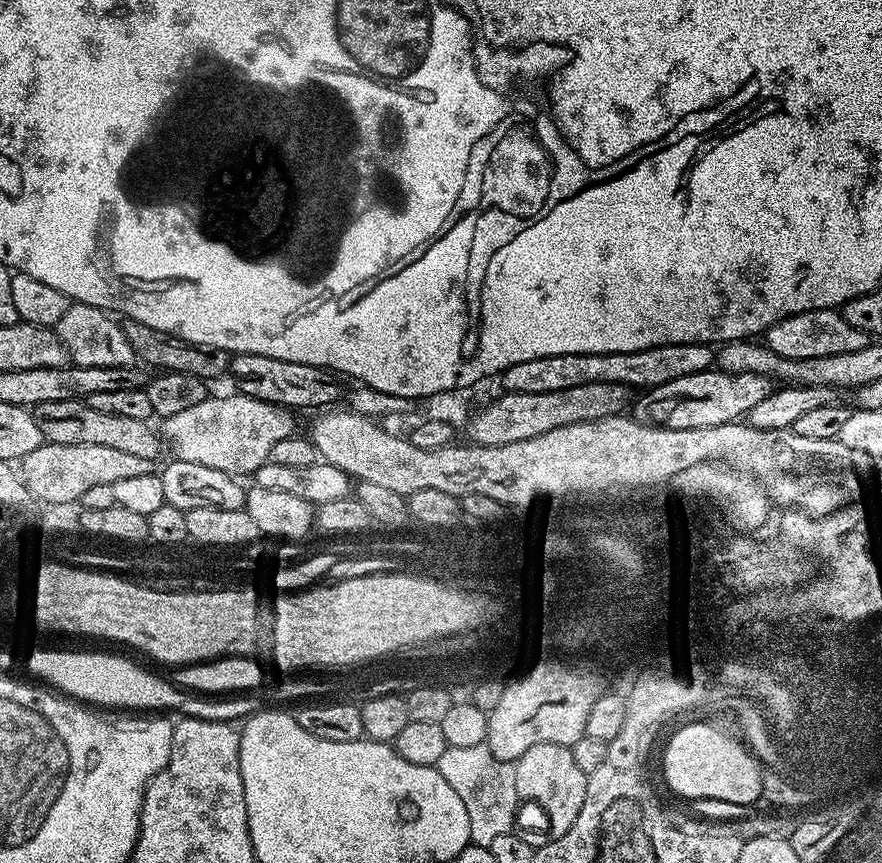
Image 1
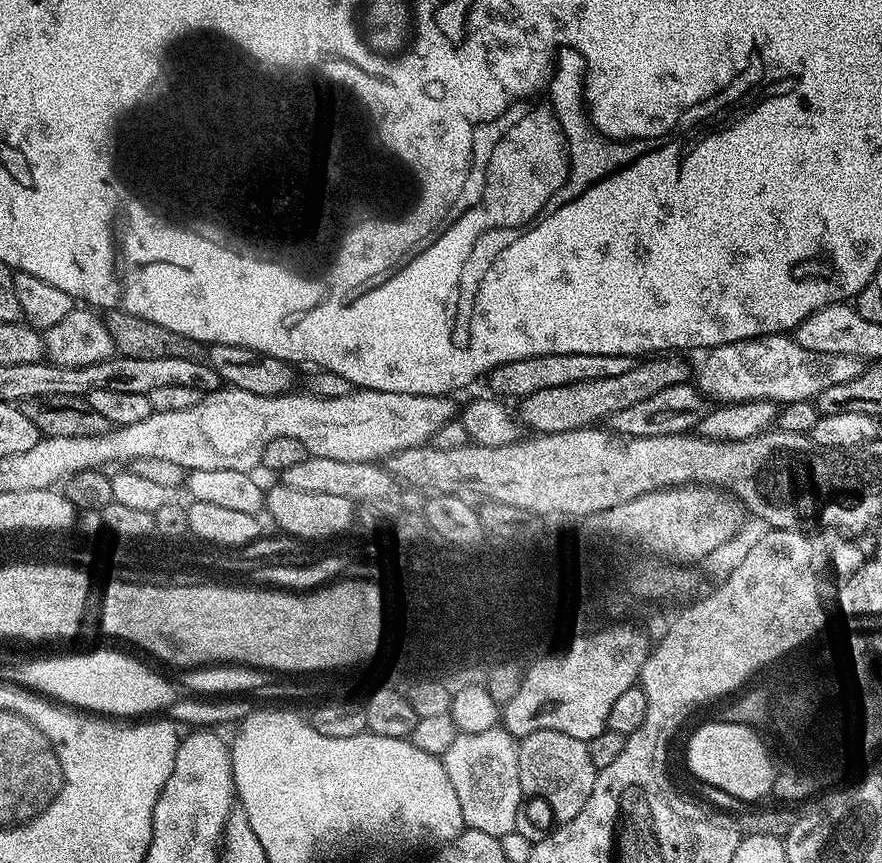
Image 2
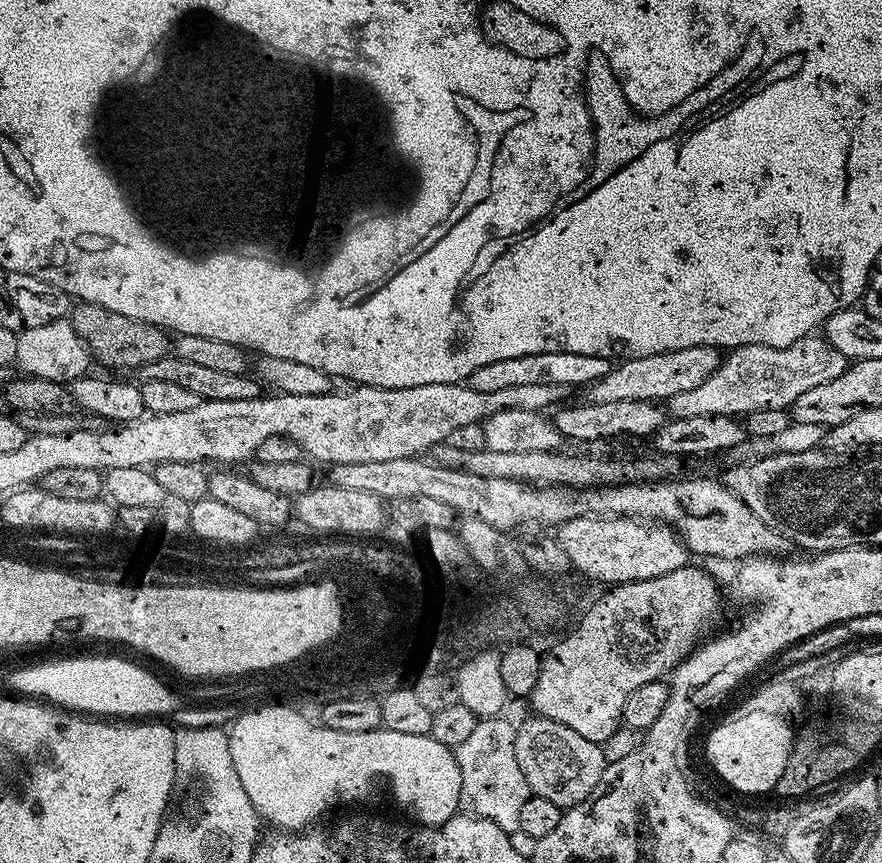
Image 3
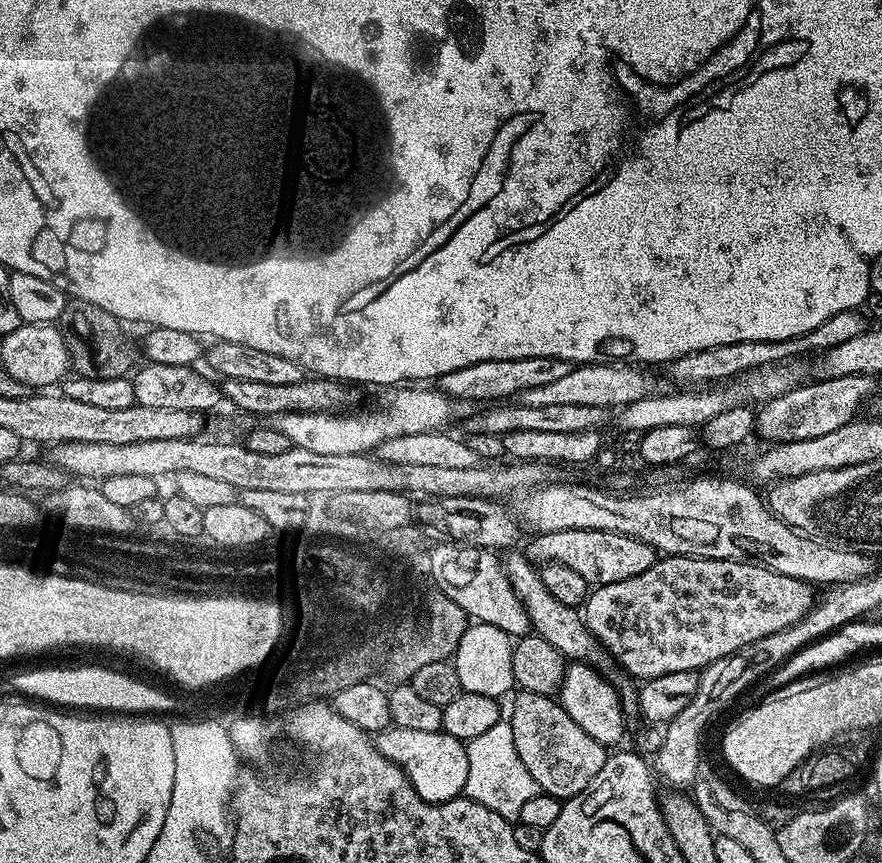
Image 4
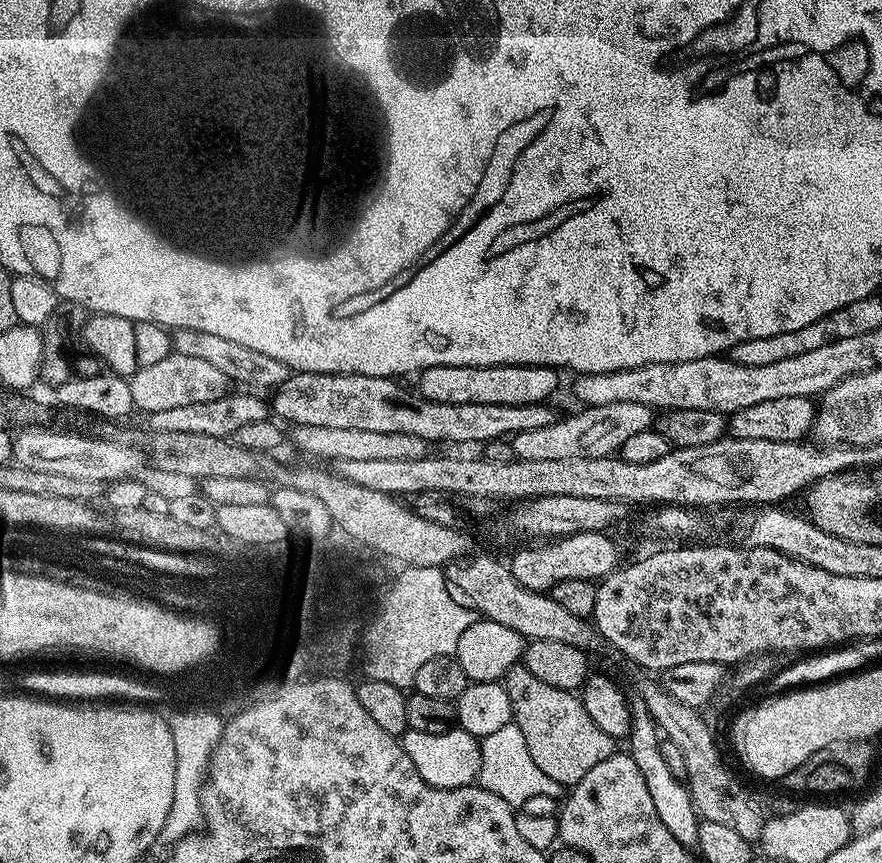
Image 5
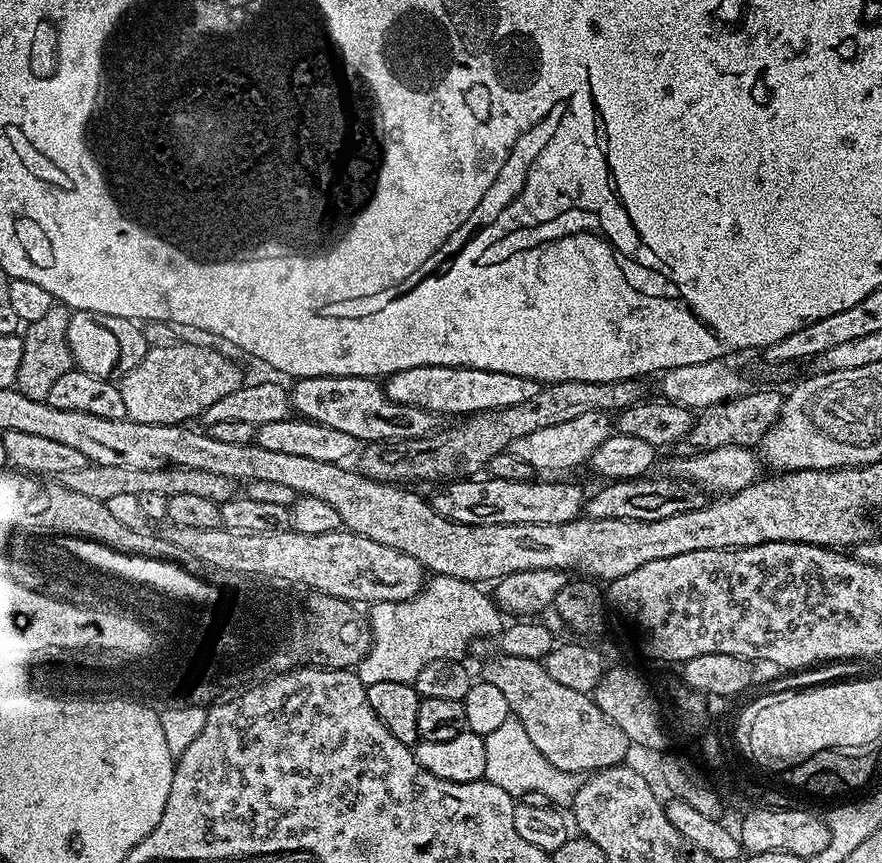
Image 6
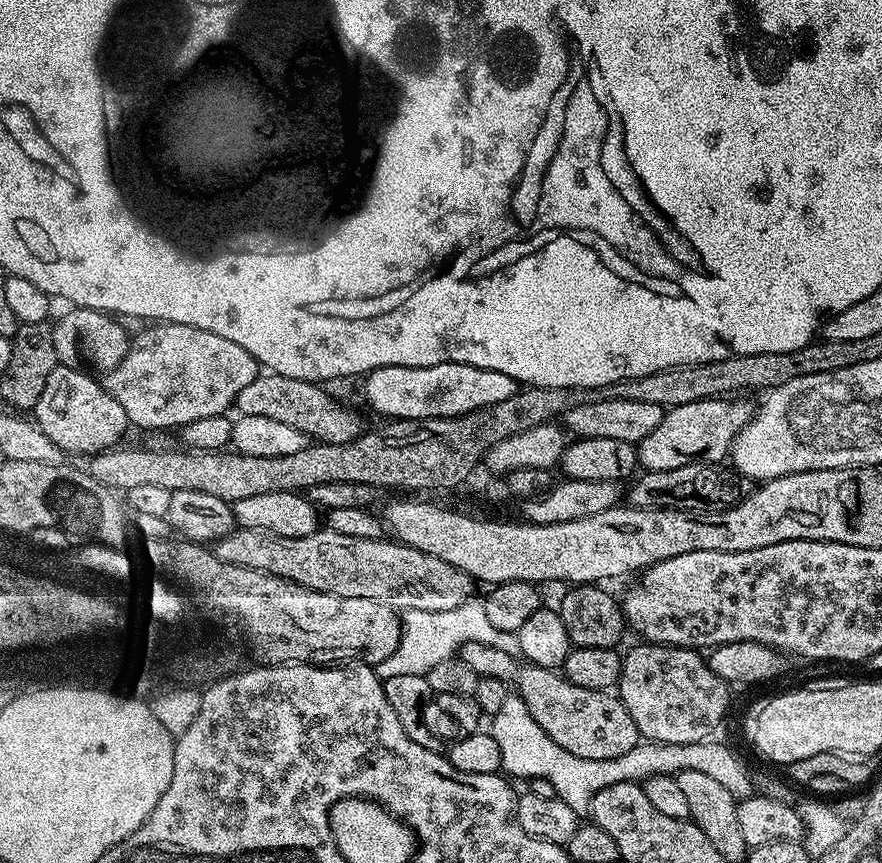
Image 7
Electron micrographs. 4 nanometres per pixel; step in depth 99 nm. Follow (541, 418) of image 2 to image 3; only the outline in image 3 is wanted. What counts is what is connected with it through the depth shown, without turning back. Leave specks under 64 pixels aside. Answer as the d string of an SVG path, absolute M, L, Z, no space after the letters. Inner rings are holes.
M690 346L686 350L670 350L662 354L646 354L646 358L621 359L602 378L587 389L587 403L594 402L667 402L674 394L696 389L714 370L722 359L721 349L710 346Z

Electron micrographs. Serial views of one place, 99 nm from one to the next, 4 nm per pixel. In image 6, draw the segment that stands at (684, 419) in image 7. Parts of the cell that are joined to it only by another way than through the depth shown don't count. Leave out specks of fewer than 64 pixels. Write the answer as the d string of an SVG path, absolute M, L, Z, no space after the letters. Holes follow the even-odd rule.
M749 390L745 396L727 400L703 409L693 419L692 428L686 437L693 453L718 450L722 446L749 446L759 445L760 439L767 434L770 426L780 416L780 407L784 405L784 396L776 392L756 392Z

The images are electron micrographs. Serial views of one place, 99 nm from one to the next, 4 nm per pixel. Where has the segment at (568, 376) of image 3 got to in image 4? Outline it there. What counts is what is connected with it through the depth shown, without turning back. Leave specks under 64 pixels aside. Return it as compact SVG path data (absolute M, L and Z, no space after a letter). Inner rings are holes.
M514 358L513 360L474 362L474 366L462 366L462 370L450 370L450 374L439 376L438 388L450 398L462 398L473 402L479 402L479 400L508 402L534 386L547 386L557 378L564 377L569 367L567 360L558 358Z

